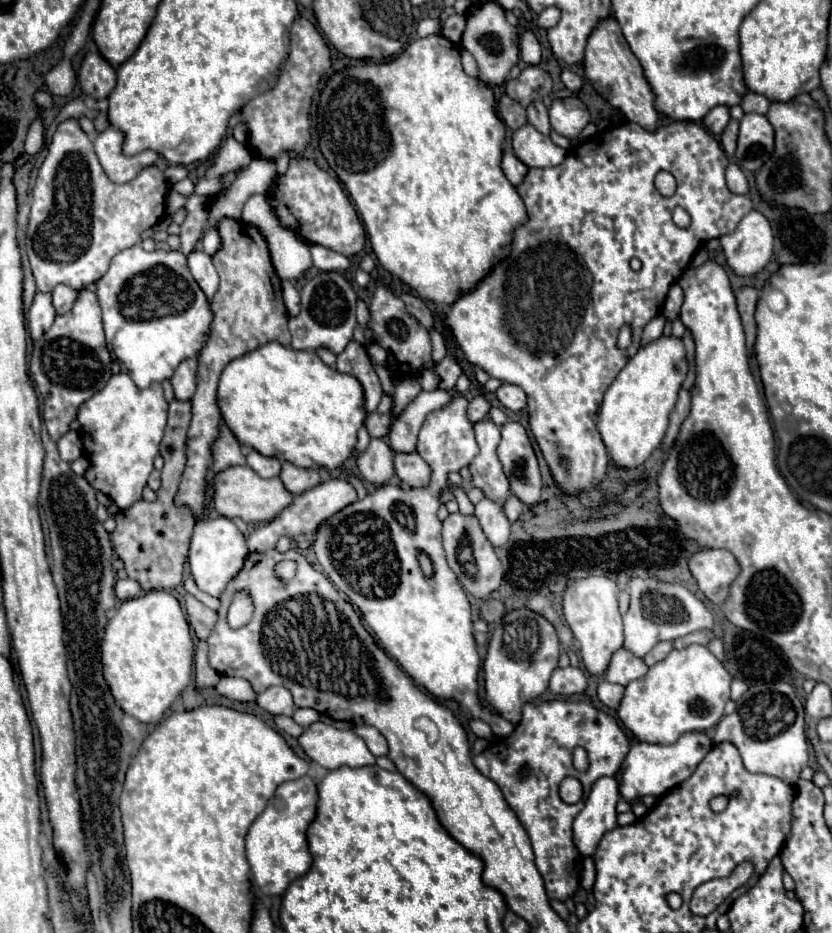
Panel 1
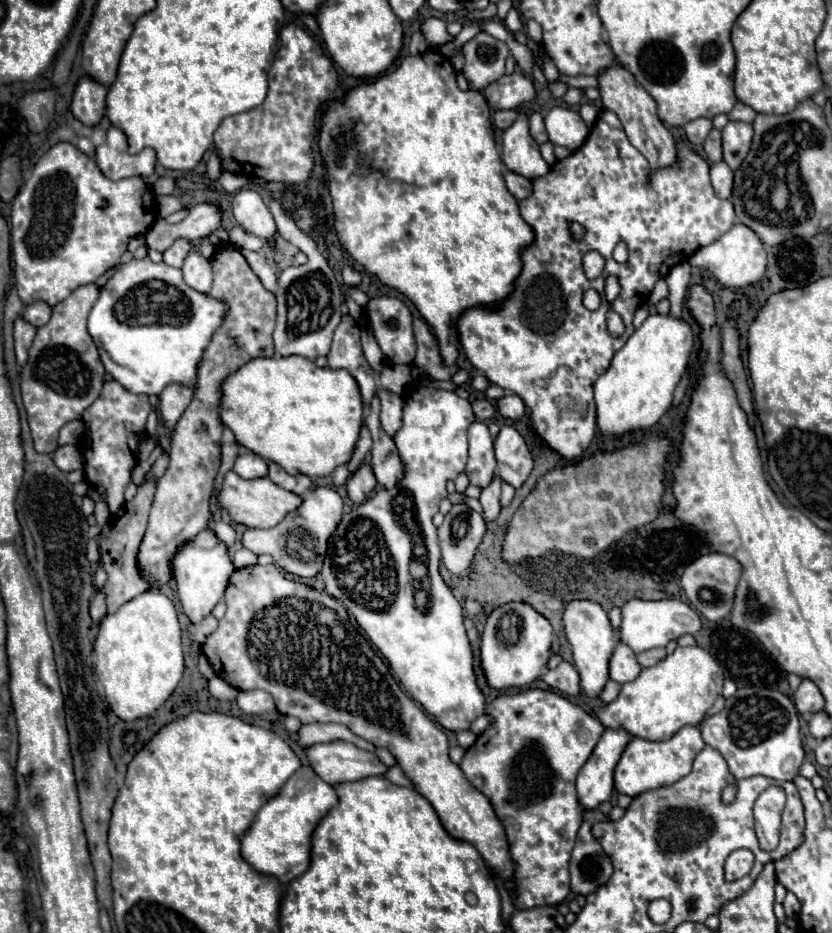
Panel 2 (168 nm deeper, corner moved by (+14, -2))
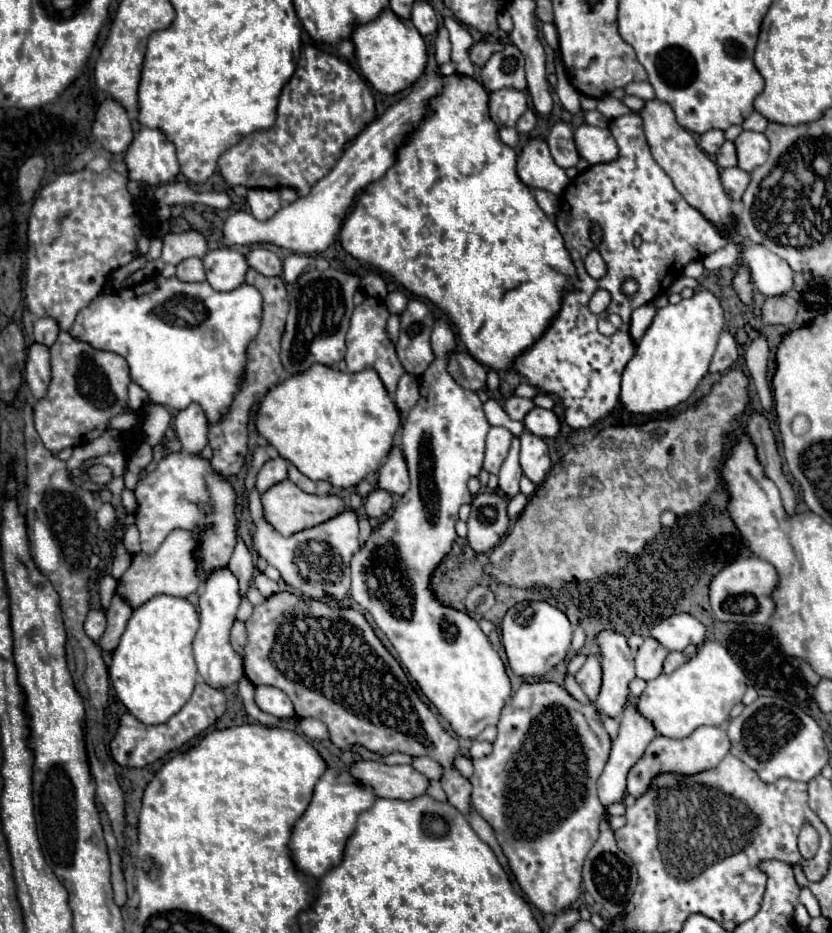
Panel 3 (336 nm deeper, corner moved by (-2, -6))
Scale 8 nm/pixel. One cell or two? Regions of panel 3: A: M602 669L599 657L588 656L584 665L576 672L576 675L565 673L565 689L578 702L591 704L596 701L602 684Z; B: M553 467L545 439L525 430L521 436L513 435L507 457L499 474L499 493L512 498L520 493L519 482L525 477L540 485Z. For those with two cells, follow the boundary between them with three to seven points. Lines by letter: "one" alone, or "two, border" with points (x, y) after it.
A: two, border (573, 675), (574, 680), (591, 701)
B: two, border (519, 437), (518, 460), (523, 476)

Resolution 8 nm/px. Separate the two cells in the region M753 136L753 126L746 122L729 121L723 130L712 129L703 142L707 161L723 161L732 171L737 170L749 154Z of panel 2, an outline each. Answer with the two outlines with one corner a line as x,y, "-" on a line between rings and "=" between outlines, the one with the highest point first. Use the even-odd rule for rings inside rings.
729,121
721,130
723,162
737,170
749,154
754,136
753,126
746,122
=
712,129
703,142
704,152
707,161
711,163
718,163
723,161
723,148
721,143
721,130

